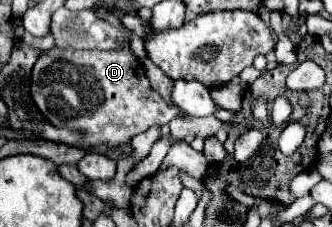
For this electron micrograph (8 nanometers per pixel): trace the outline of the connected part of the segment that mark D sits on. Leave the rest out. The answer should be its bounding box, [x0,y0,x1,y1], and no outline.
[31,43,179,145]

